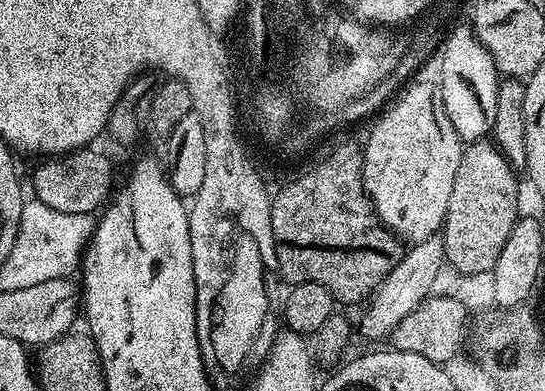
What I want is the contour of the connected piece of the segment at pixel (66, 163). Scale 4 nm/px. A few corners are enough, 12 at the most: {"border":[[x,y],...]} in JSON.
{"border":[[94,147],[43,160],[33,196],[93,214],[114,189],[114,165]]}

